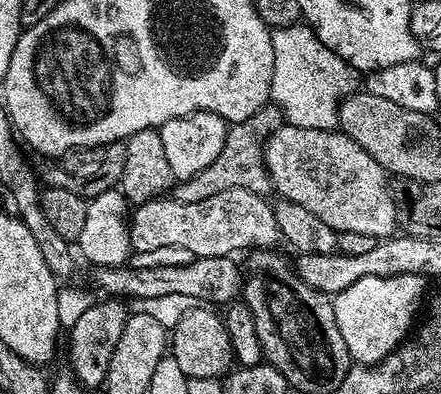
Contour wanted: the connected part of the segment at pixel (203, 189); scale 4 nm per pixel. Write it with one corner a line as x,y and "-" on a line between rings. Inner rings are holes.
269,104
259,109
254,116
240,123
233,123
228,129
226,141
214,163
210,164
209,168
204,168
202,172
198,172
196,176
179,181
173,187
173,199
180,203
198,203
216,196
219,192
234,188
242,188
244,191
261,196
270,194
273,189
264,164
263,144
279,126
283,125
283,122
283,111
277,105

